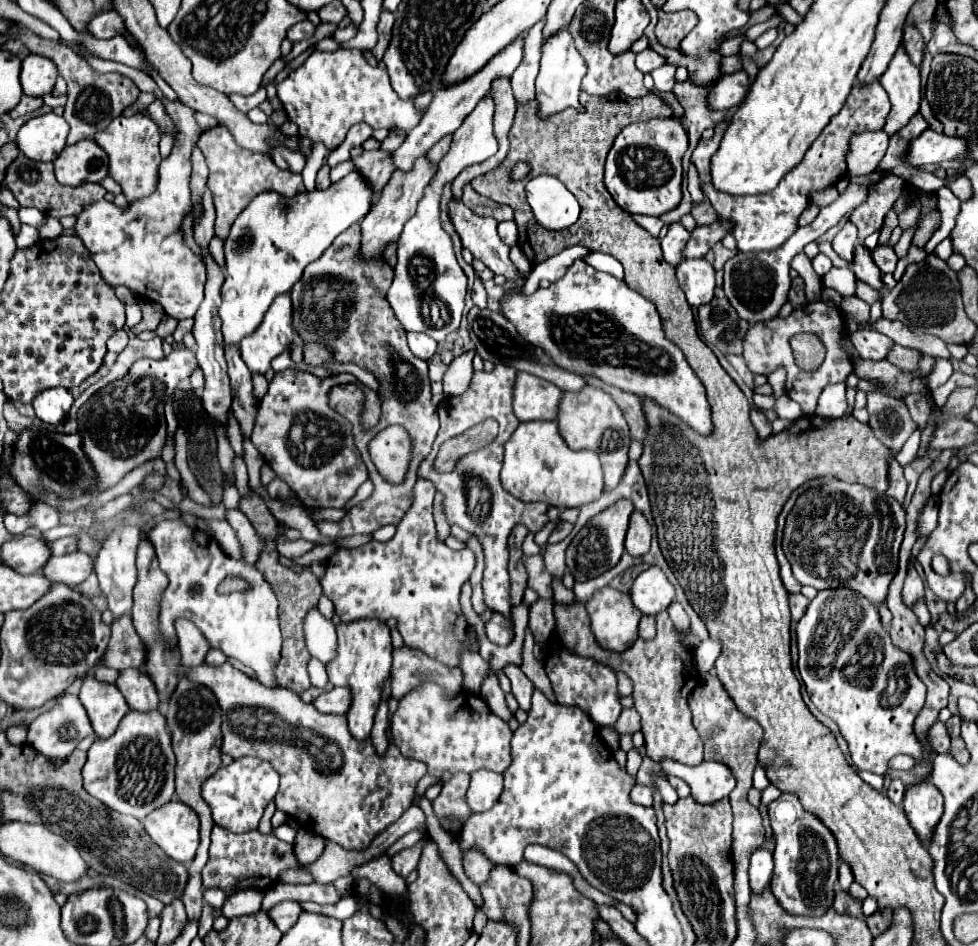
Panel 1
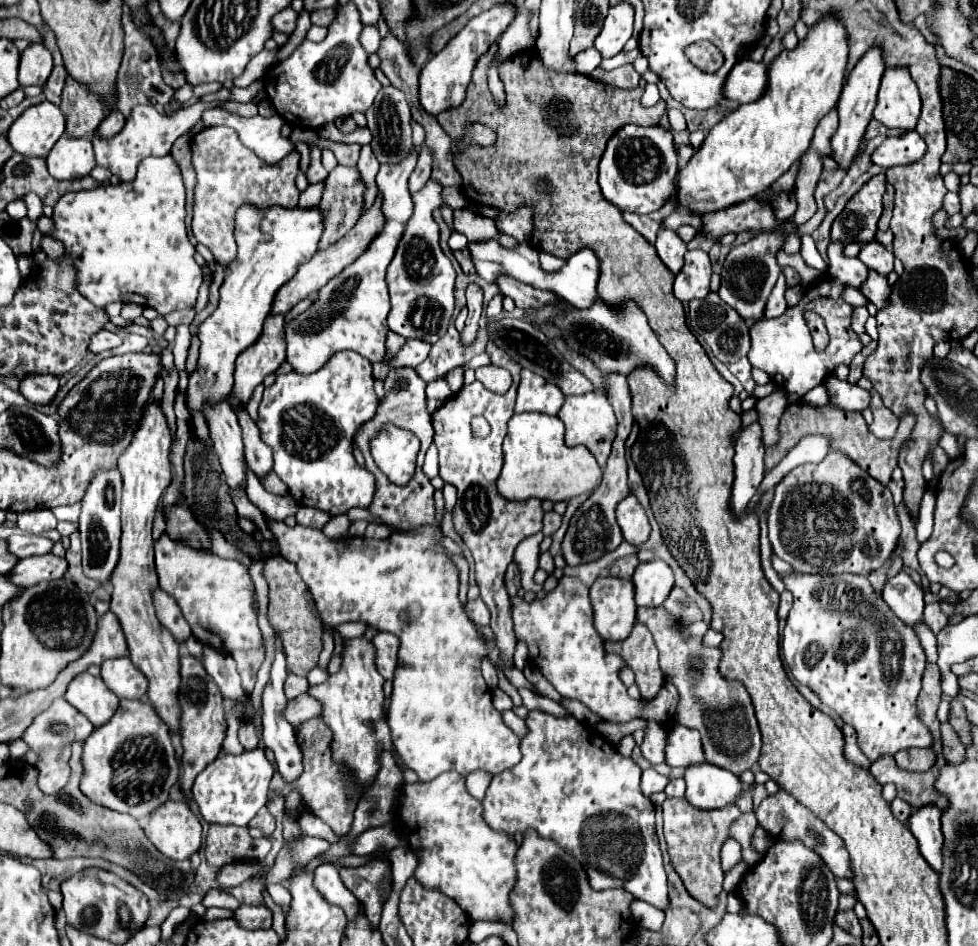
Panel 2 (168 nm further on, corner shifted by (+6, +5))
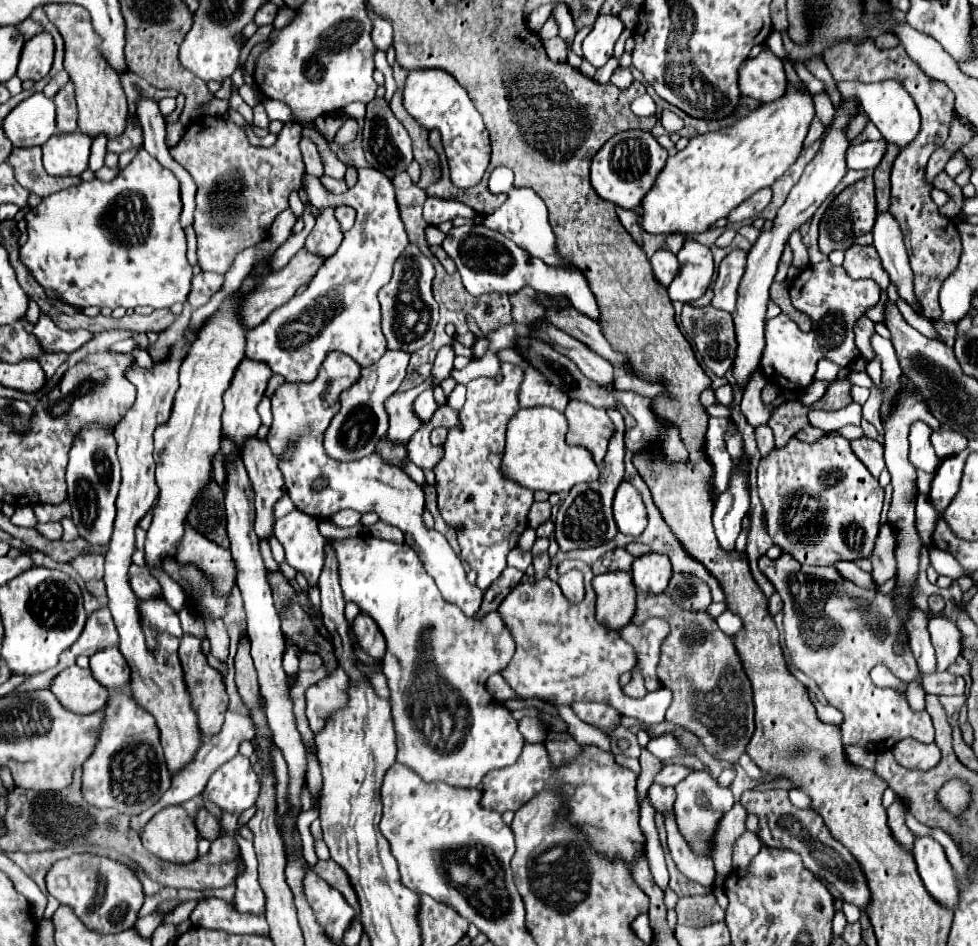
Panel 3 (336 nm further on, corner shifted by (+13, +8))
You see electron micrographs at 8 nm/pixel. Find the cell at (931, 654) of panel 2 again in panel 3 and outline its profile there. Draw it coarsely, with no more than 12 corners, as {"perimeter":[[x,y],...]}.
{"perimeter":[[919,682],[907,688],[907,700],[913,710],[925,708],[925,692]]}

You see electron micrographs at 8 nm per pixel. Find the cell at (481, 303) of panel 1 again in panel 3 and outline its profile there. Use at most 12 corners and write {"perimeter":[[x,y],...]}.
{"perimeter":[[443,346],[433,362],[433,388],[451,376],[453,348]]}

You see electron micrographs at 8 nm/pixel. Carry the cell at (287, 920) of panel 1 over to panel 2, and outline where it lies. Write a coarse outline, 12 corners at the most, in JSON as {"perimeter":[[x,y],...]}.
{"perimeter":[[242,905],[234,911],[240,927],[270,929],[266,905]]}

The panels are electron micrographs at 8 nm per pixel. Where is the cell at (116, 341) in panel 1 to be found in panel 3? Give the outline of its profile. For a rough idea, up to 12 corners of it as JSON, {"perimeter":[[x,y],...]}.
{"perimeter":[[41,314],[33,328],[47,354],[71,354],[93,334],[87,330],[65,332]]}

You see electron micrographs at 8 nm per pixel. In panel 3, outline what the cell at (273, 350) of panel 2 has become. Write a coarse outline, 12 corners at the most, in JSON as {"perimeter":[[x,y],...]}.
{"perimeter":[[243,360],[223,396],[223,438],[255,438],[271,368]]}

